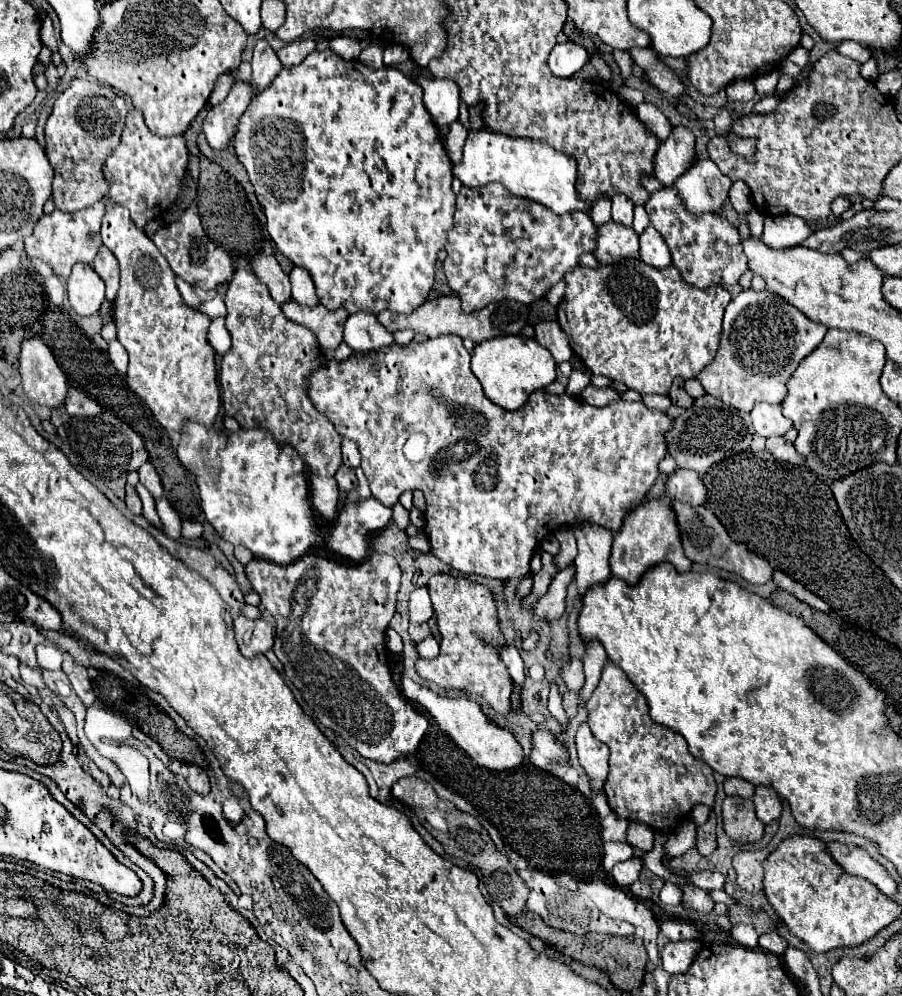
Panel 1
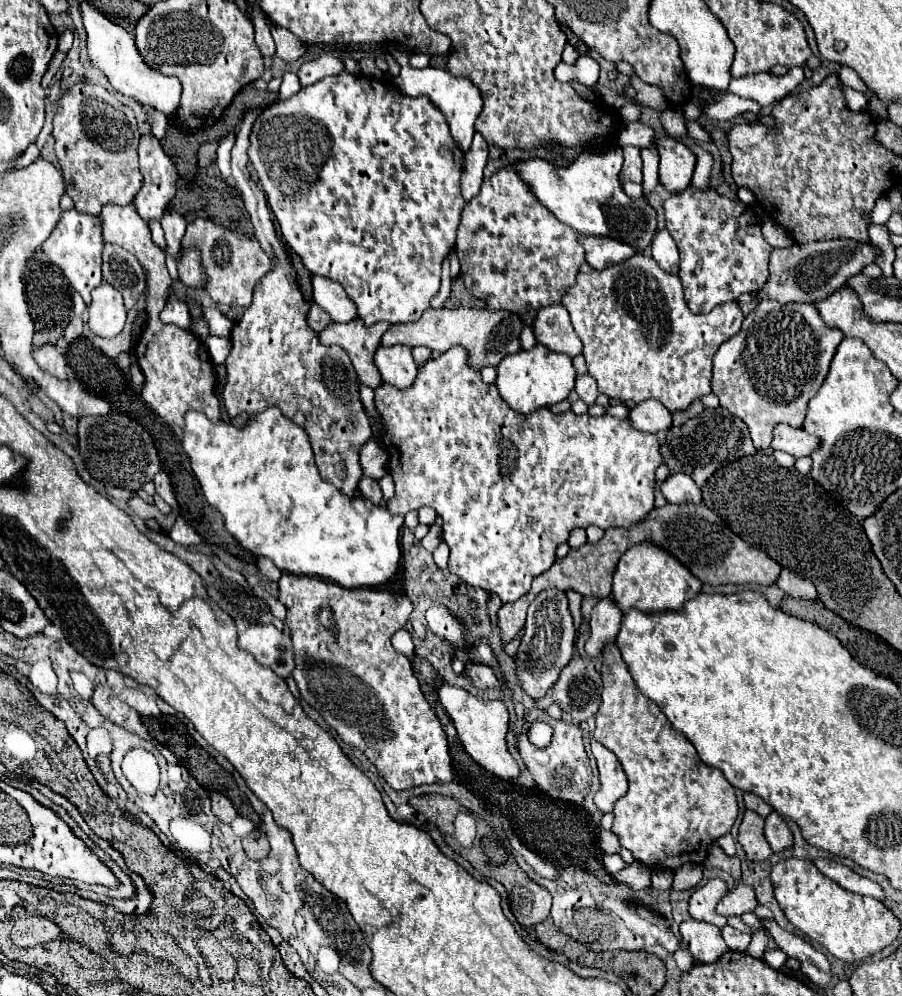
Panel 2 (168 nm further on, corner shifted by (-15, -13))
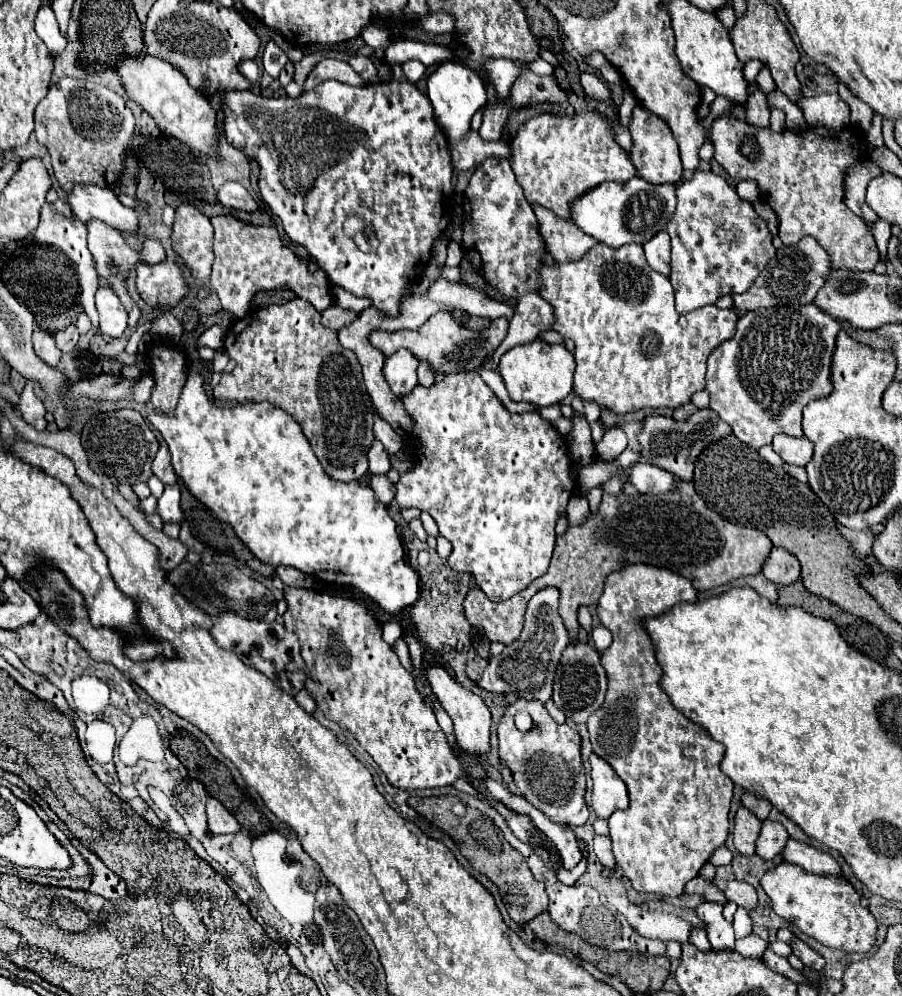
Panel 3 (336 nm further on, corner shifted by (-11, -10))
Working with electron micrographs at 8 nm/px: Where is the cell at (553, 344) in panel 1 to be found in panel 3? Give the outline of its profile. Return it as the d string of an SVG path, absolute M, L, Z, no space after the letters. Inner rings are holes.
M528 293L528 295L518 297L516 307L514 307L514 315L510 319L508 335L504 337L504 341L500 343L500 347L492 355L494 357L492 371L498 369L498 361L506 351L510 351L516 345L524 345L528 341L538 339L538 335L542 331L548 331L552 323L554 323L552 305L546 303L538 293Z

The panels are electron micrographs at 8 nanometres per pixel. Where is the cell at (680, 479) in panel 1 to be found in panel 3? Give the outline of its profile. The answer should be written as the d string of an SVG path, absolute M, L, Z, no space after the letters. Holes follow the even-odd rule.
M638 461L628 467L628 481L640 493L654 493L654 495L672 491L676 485L676 477L672 477L668 471L662 471L660 467L654 467L646 461Z

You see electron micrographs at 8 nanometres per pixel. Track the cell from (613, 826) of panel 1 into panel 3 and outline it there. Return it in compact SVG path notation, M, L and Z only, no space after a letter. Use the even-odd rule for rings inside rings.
M596 835L594 837L594 845L592 845L596 857L600 859L600 863L608 869L614 869L616 861L614 861L614 855L612 855L612 847L610 847L610 837L600 837Z

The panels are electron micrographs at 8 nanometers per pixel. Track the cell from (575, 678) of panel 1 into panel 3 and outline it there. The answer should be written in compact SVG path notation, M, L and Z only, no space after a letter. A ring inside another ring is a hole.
M570 643L560 657L560 663L556 667L556 679L554 679L554 703L558 709L564 711L564 715L574 723L586 723L586 719L600 709L604 703L606 693L606 673L600 665L600 653L590 643Z

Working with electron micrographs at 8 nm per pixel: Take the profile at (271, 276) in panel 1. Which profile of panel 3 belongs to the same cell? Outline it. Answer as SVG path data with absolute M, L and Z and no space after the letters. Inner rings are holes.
M336 305L328 307L326 311L322 311L322 323L324 323L324 327L334 329L334 331L340 331L342 327L350 325L356 317L358 317L356 311L344 311L342 307L336 307Z

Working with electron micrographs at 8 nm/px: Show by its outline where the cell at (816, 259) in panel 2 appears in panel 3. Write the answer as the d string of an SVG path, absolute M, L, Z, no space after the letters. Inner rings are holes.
M810 237L802 239L796 247L780 247L776 251L776 257L768 263L768 267L756 277L752 287L748 291L734 295L734 309L736 311L756 311L756 309L766 309L774 307L780 303L788 305L806 305L812 303L818 289L824 285L824 277L830 273L830 263L826 251Z

